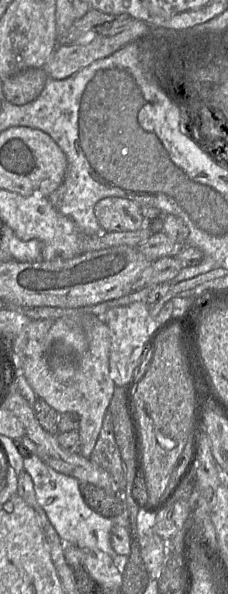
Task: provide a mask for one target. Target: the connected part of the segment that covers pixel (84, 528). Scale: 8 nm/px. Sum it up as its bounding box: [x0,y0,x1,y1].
[24,454,128,575]

